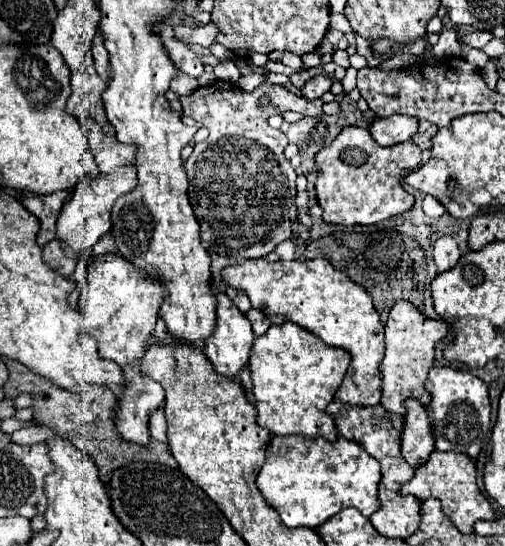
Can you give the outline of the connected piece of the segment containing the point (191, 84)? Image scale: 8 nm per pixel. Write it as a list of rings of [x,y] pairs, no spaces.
[[[178,73],[178,77],[174,77],[170,81],[170,89],[176,93],[176,95],[188,95],[190,91],[194,91],[198,87],[198,81],[190,75],[184,75],[184,73]]]

